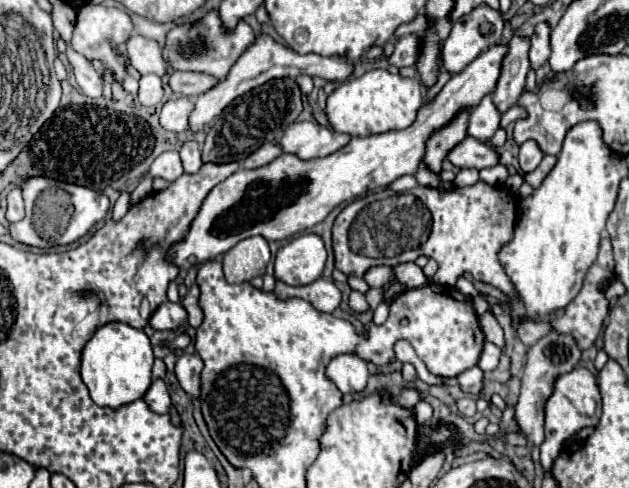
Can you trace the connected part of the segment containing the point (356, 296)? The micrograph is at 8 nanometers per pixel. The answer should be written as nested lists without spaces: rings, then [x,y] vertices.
[[[352,292],[352,296],[350,296],[350,308],[354,310],[354,312],[366,312],[368,310],[368,304],[366,304],[366,298],[364,298],[364,294],[362,292]]]

